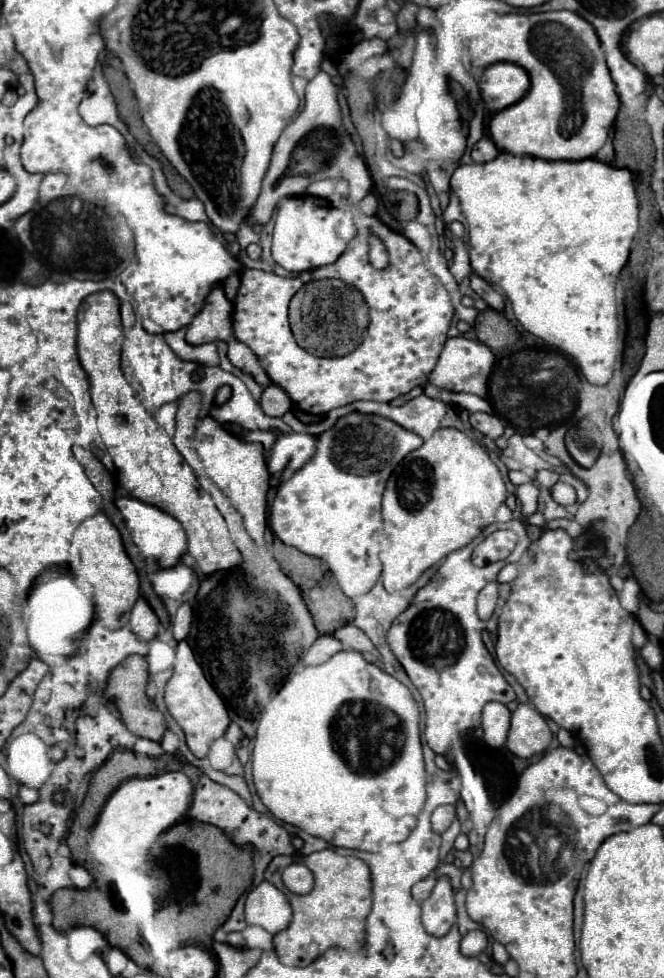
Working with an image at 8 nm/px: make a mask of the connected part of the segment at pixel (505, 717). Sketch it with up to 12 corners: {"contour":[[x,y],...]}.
{"contour":[[490,701],[482,709],[484,741],[506,743],[510,709]]}

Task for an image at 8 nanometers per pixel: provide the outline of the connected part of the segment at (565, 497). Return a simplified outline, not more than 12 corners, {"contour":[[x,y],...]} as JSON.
{"contour":[[566,483],[552,487],[552,499],[560,505],[576,503],[576,489]]}

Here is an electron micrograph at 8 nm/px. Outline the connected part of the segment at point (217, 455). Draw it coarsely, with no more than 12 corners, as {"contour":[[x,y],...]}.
{"contour":[[214,417],[196,429],[202,475],[264,547],[270,473],[262,443]]}

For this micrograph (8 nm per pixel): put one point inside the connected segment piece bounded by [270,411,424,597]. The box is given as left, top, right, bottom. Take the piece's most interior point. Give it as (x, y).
(330, 508)

